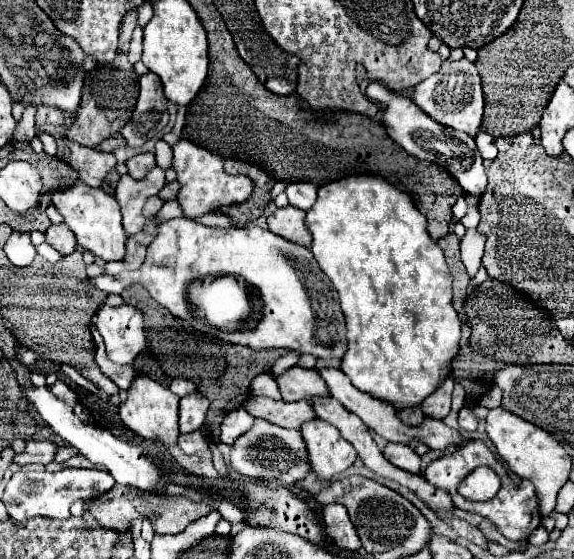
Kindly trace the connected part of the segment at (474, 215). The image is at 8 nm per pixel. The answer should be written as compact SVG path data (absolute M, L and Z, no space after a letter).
M464 192L462 196L464 196L466 202L468 202L468 212L466 212L466 216L464 216L460 222L462 222L466 228L476 228L476 226L478 226L478 220L480 220L480 214L478 214L478 196L468 194L468 192Z

